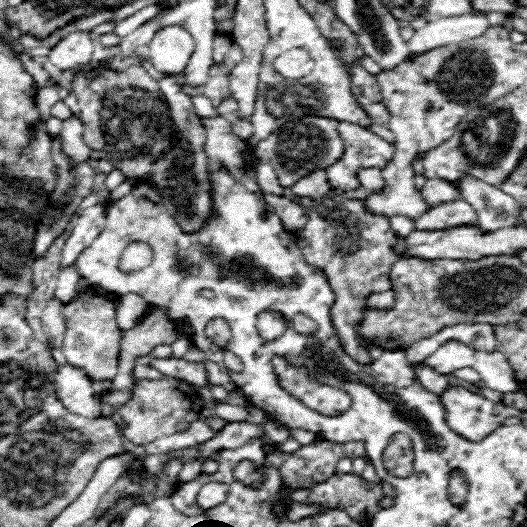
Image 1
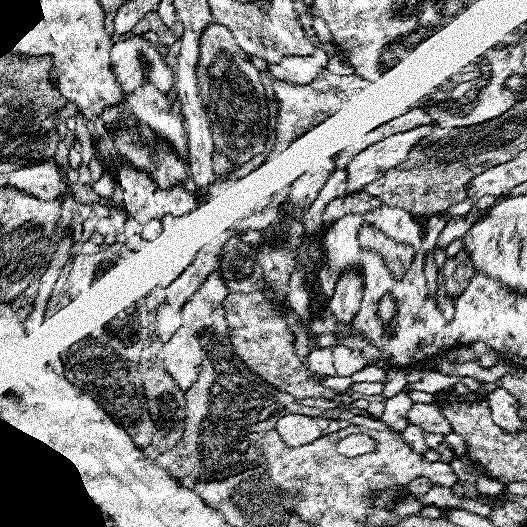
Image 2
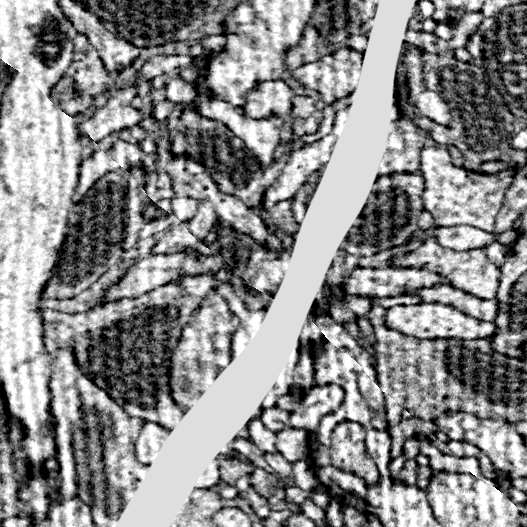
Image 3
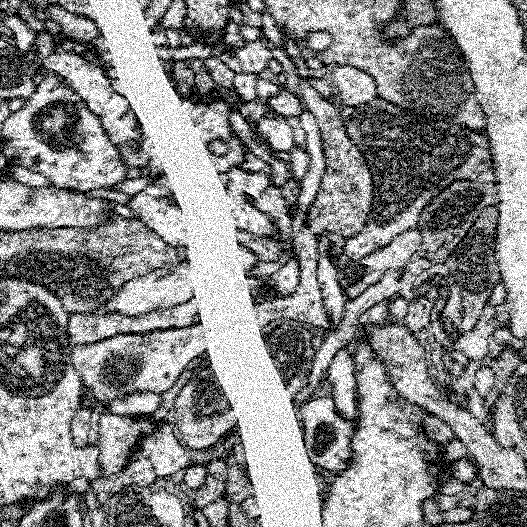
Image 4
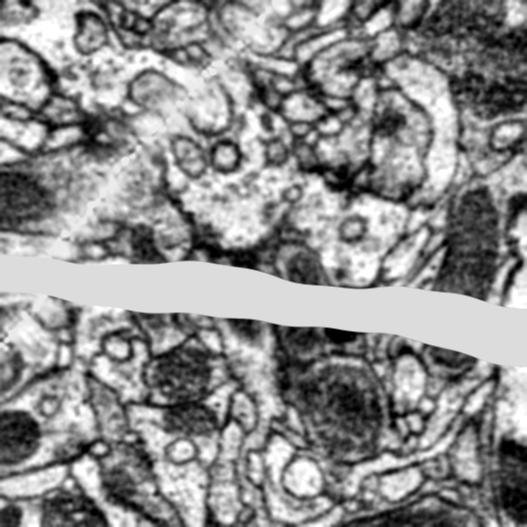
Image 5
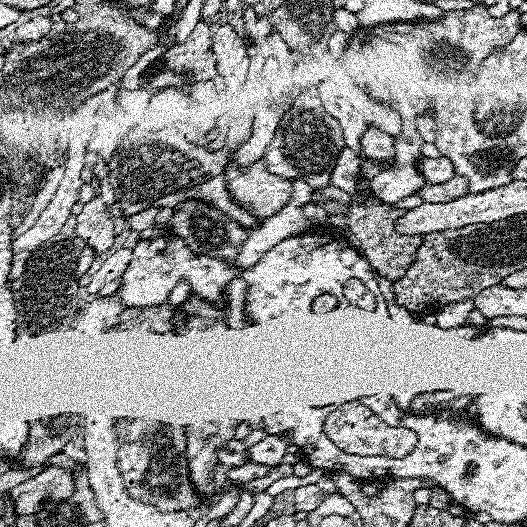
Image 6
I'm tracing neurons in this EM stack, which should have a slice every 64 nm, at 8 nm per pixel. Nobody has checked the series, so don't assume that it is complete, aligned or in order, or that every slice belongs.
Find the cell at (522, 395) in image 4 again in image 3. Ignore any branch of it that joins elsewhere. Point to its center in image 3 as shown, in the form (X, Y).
(86, 77)

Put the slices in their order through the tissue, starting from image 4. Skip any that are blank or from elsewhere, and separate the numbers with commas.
4, 2, 3, 6, 5, 1

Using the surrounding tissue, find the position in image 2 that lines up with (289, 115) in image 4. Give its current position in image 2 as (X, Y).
(343, 377)

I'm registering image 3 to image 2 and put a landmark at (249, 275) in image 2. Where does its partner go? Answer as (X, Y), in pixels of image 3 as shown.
(252, 298)

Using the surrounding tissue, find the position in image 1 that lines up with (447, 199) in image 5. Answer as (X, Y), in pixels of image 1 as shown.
(45, 285)

